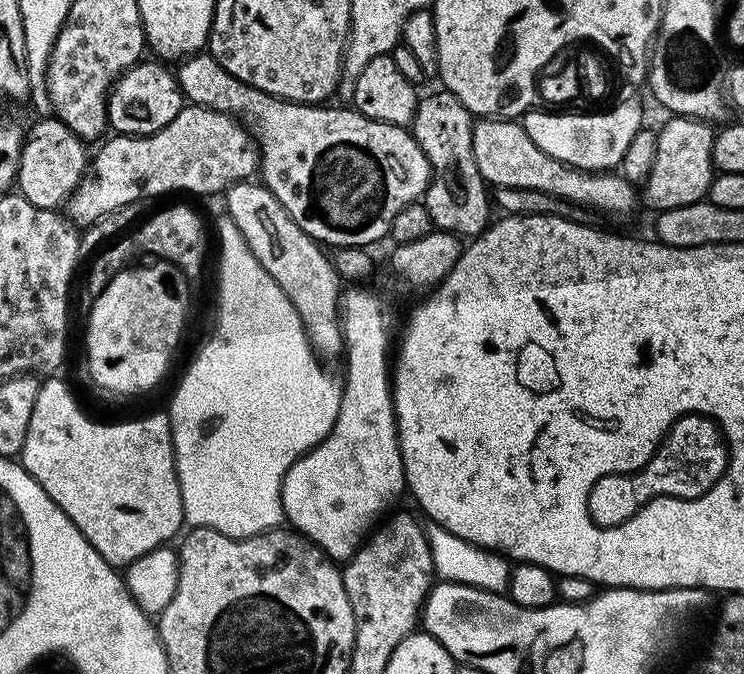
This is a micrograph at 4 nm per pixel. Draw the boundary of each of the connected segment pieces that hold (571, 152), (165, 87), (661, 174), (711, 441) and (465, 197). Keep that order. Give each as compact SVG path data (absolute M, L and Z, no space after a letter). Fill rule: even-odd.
M628 105L596 118L557 118L538 116L530 120L530 138L552 160L560 160L581 172L606 172L621 167L623 155L630 146L631 139L642 128L642 111Z
M141 62L129 68L108 93L108 123L111 131L125 136L149 136L174 122L186 106L177 73L167 63ZM170 68L170 69L168 69Z
M673 115L668 119L672 120L665 122L664 129L659 129L657 152L654 154L653 165L650 166L648 177L642 184L643 203L645 200L650 207L656 208L657 213L665 212L678 206L690 206L691 204L696 204L699 200L705 199L714 175L712 166L713 125L703 120L693 120L691 116Z
M680 416L668 427L656 453L636 472L606 474L590 486L588 517L600 528L617 528L659 496L693 500L704 496L728 469L728 446L719 424L709 416Z
M439 91L417 103L410 125L411 134L418 146L422 146L422 154L426 154L434 177L424 191L422 203L430 214L433 229L461 238L475 238L488 228L494 208L490 203L489 189L474 162L474 117L452 92Z

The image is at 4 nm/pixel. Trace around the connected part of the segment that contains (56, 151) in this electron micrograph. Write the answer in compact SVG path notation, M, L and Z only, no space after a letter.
M59 118L36 120L27 129L16 171L19 195L39 208L59 209L72 195L90 163L85 141L71 132Z

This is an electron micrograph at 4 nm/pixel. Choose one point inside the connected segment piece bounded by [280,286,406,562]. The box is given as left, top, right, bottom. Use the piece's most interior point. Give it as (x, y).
(333, 495)

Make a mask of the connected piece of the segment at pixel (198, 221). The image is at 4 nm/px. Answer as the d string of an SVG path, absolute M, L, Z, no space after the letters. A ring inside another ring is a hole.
M176 204L173 208L164 208L144 220L133 232L116 240L105 252L100 252L92 260L88 268L89 297L95 298L106 290L111 280L123 268L135 265L141 258L166 260L173 264L189 281L195 282L204 272L204 263L208 260L208 236L204 233L204 220L192 208L184 204ZM139 256L144 256L140 257ZM137 259L137 260L136 260Z

